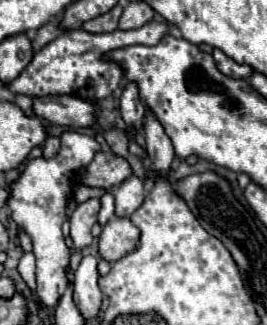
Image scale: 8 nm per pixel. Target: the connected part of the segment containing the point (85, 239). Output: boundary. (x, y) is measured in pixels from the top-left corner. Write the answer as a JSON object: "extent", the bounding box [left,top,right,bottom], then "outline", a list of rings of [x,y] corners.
{"extent":[70,199,100,251],"outline":[[[90,199],[82,205],[78,205],[70,217],[70,239],[74,243],[76,251],[82,251],[84,247],[88,247],[92,243],[92,225],[96,223],[96,215],[100,209],[100,201],[98,199]]]}

